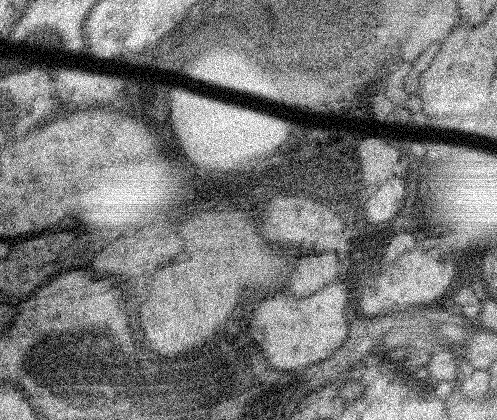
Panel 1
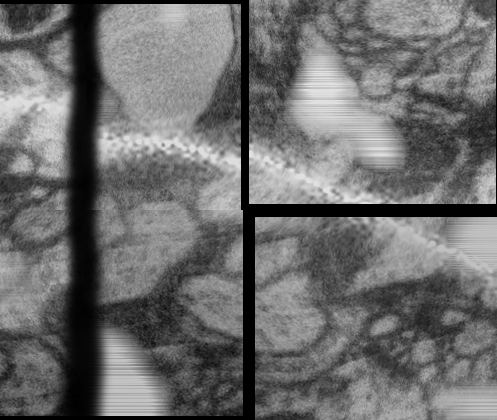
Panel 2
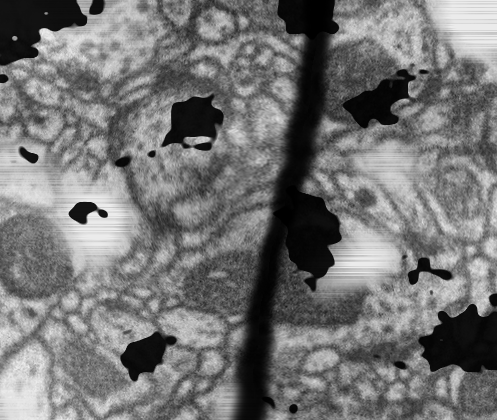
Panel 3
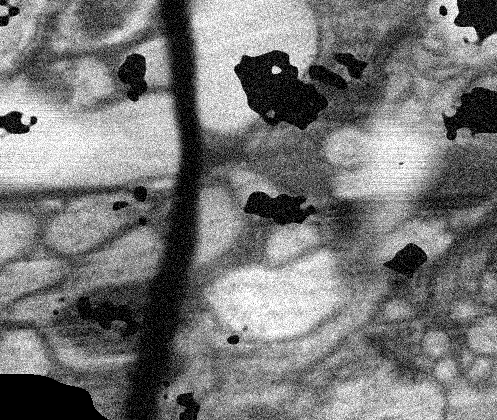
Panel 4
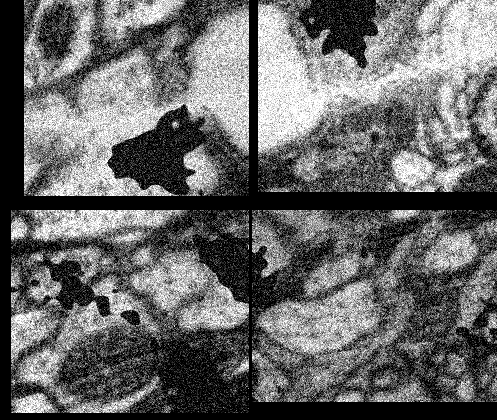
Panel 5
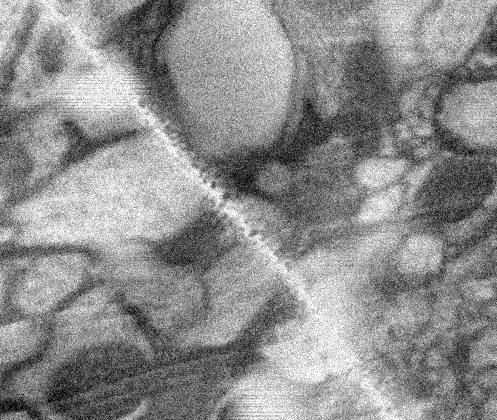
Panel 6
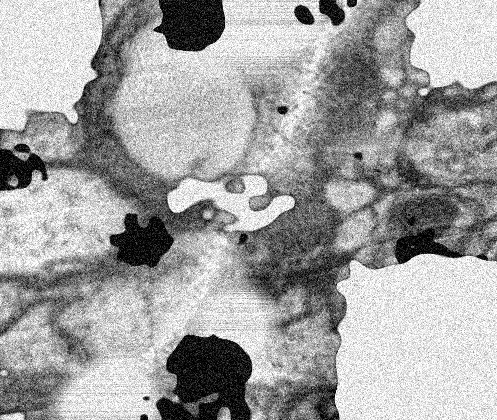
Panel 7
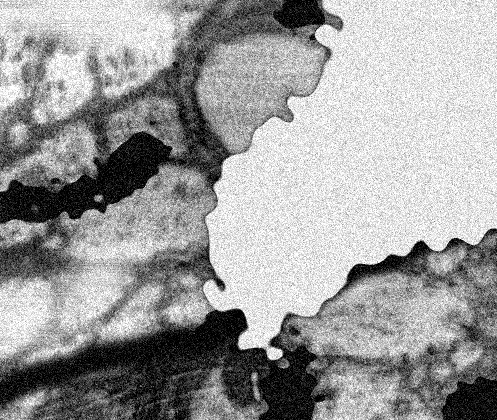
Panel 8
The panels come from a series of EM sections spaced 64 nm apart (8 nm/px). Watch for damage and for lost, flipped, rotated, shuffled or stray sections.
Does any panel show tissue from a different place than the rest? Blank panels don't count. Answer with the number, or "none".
3

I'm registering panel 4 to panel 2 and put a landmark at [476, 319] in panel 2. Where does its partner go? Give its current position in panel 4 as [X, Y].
[482, 314]

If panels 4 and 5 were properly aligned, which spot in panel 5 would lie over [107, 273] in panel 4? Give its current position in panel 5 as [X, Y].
[82, 325]

